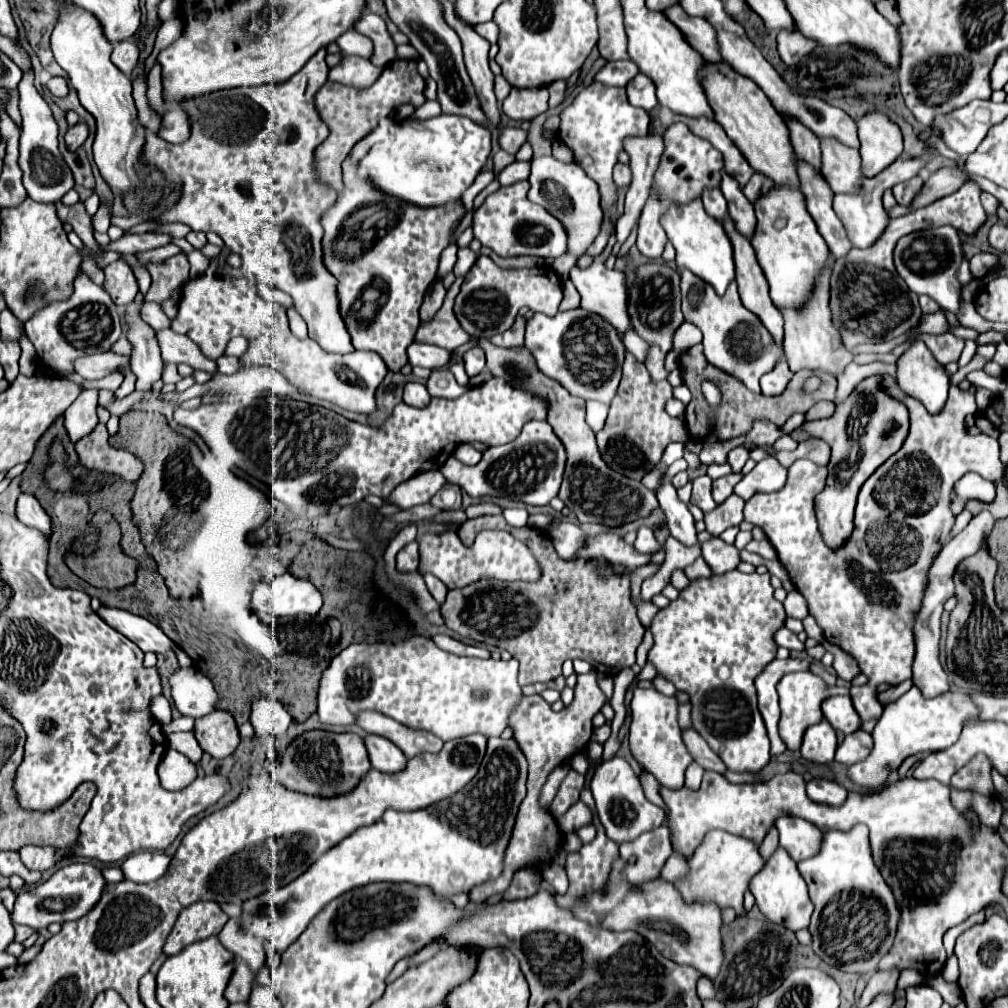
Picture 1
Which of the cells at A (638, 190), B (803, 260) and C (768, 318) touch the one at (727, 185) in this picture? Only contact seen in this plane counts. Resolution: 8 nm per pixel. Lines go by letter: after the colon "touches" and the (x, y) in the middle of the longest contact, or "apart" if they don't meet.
A: apart
B: touches (755, 218)
C: touches (737, 229)

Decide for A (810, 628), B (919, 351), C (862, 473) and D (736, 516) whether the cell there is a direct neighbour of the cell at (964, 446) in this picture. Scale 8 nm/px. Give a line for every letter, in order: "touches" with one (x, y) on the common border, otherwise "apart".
A: touches (818, 625)
B: touches (924, 405)
C: touches (817, 521)
D: touches (742, 510)

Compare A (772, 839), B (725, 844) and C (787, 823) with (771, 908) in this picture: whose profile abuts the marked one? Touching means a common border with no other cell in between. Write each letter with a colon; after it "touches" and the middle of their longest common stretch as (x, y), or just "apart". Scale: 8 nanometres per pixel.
A: touches (772, 852)
B: touches (757, 873)
C: touches (789, 854)

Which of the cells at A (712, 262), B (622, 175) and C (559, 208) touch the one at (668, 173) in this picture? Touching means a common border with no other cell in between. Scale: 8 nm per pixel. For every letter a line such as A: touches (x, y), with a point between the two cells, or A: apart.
A: touches (665, 212)
B: apart
C: apart

